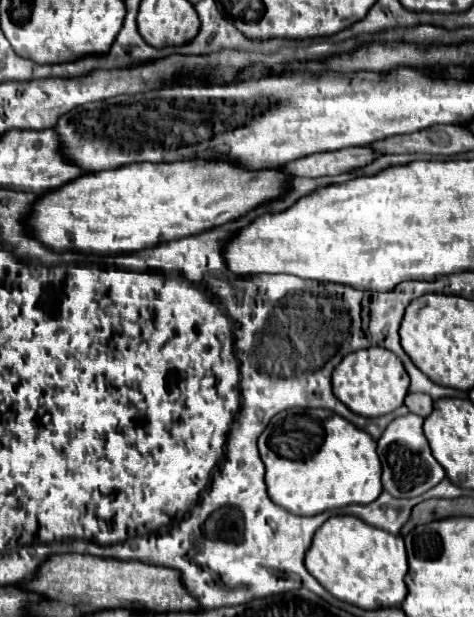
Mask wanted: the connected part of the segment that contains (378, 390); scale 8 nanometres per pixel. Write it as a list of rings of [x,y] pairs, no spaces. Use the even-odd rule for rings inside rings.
[[[369,347],[355,351],[335,367],[333,371],[333,393],[353,413],[363,417],[381,417],[403,405],[409,389],[409,375],[401,359],[385,347]]]

